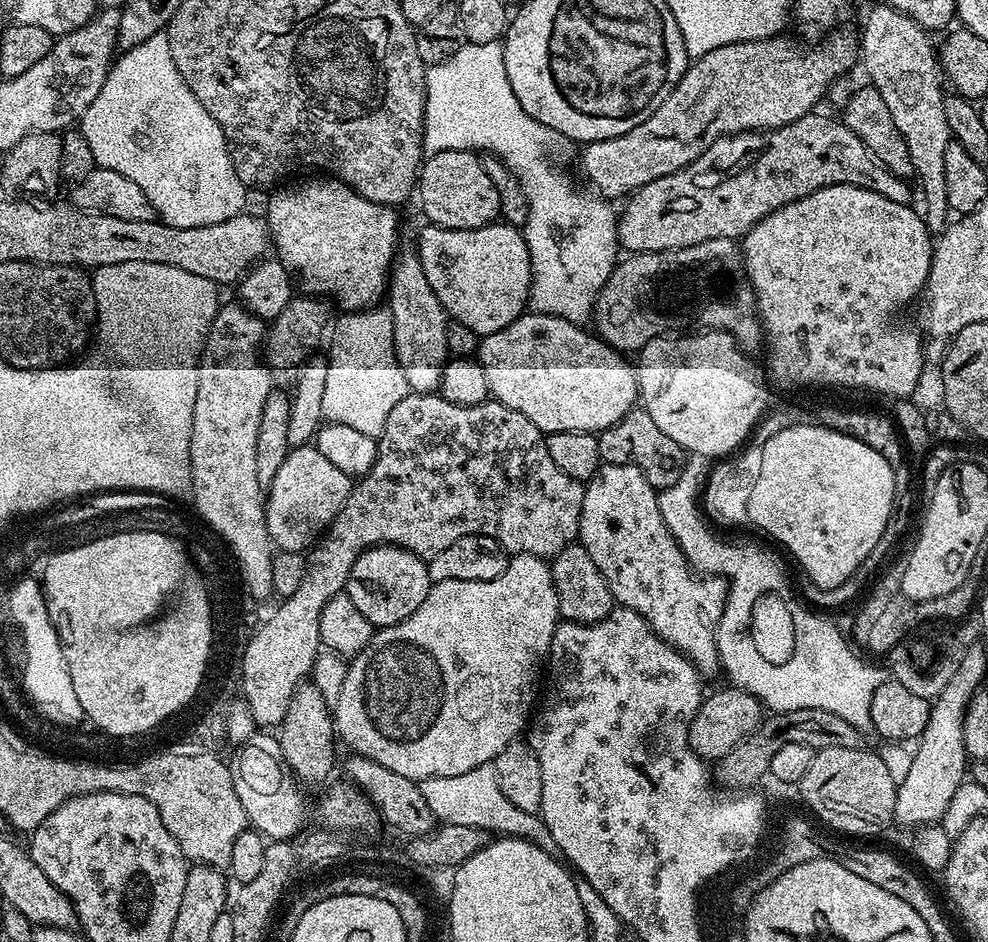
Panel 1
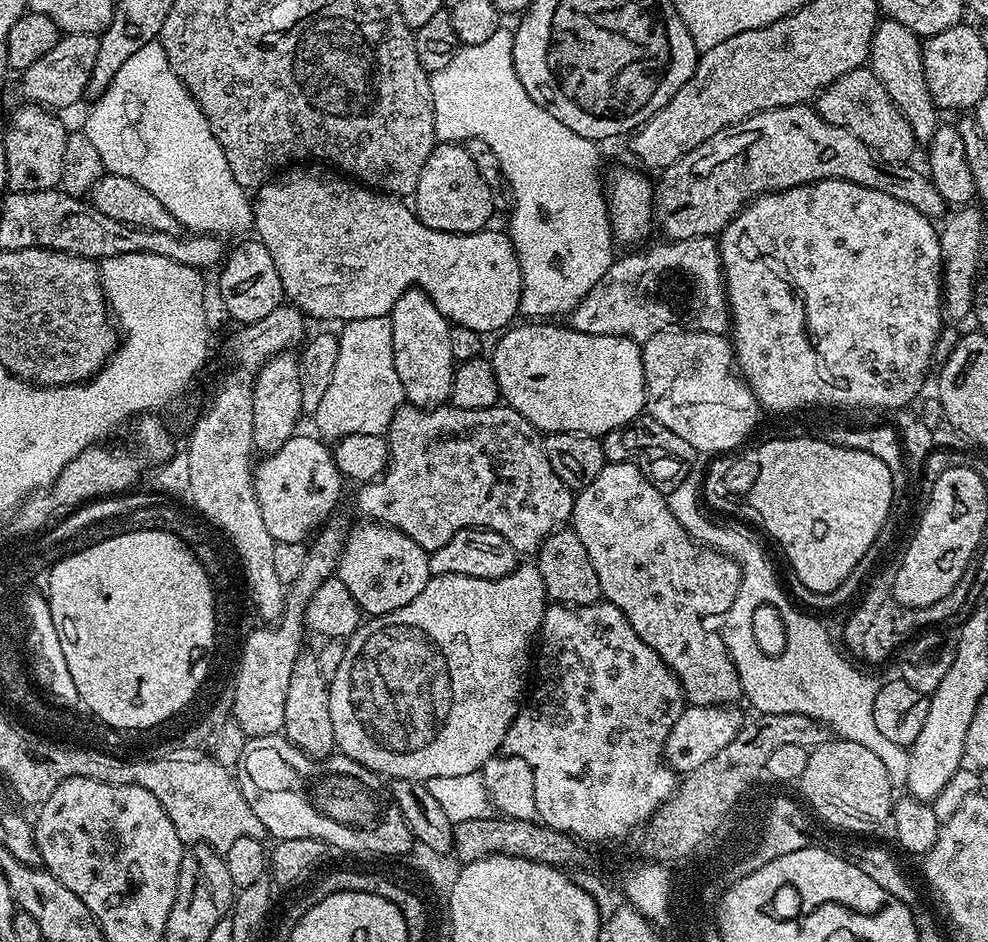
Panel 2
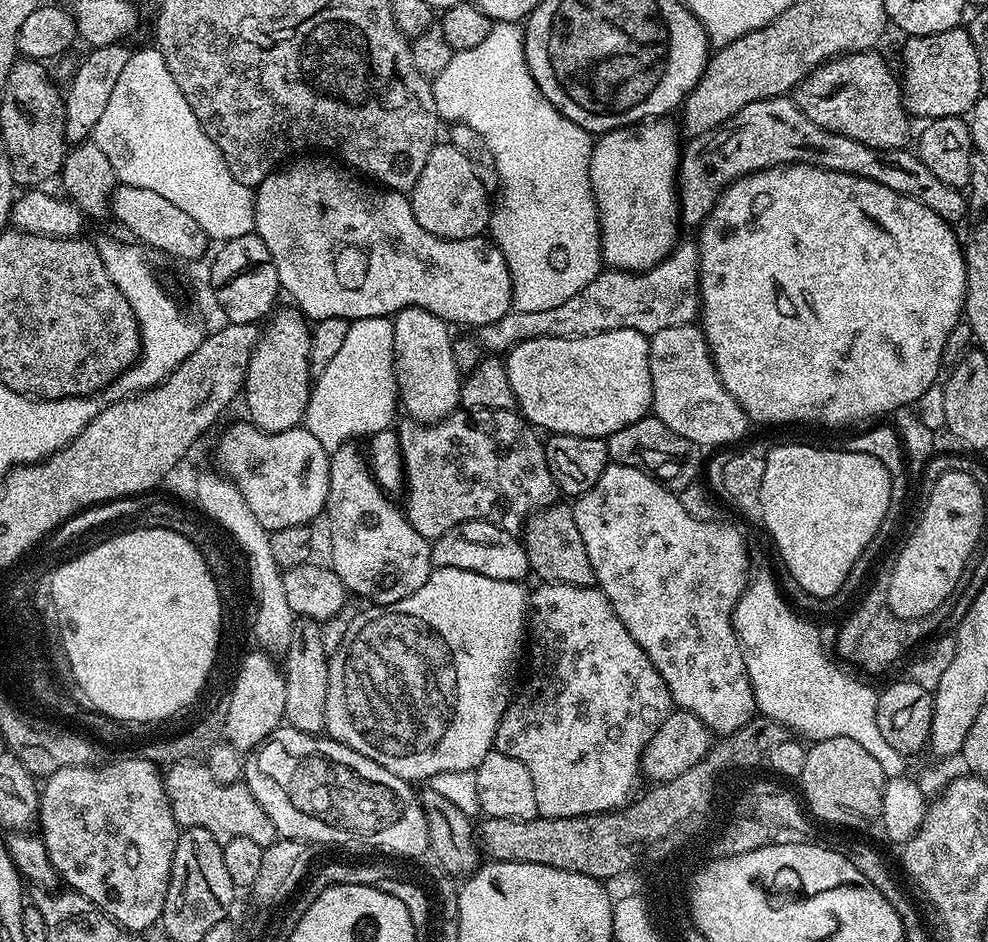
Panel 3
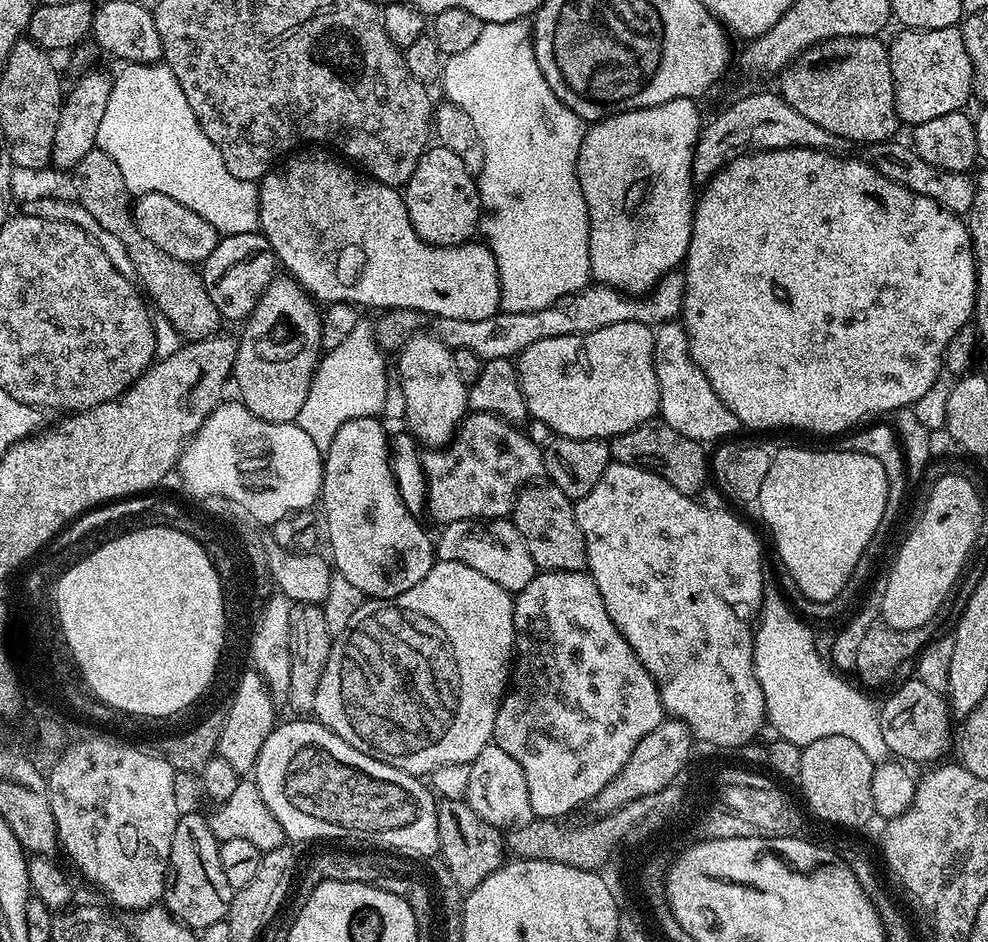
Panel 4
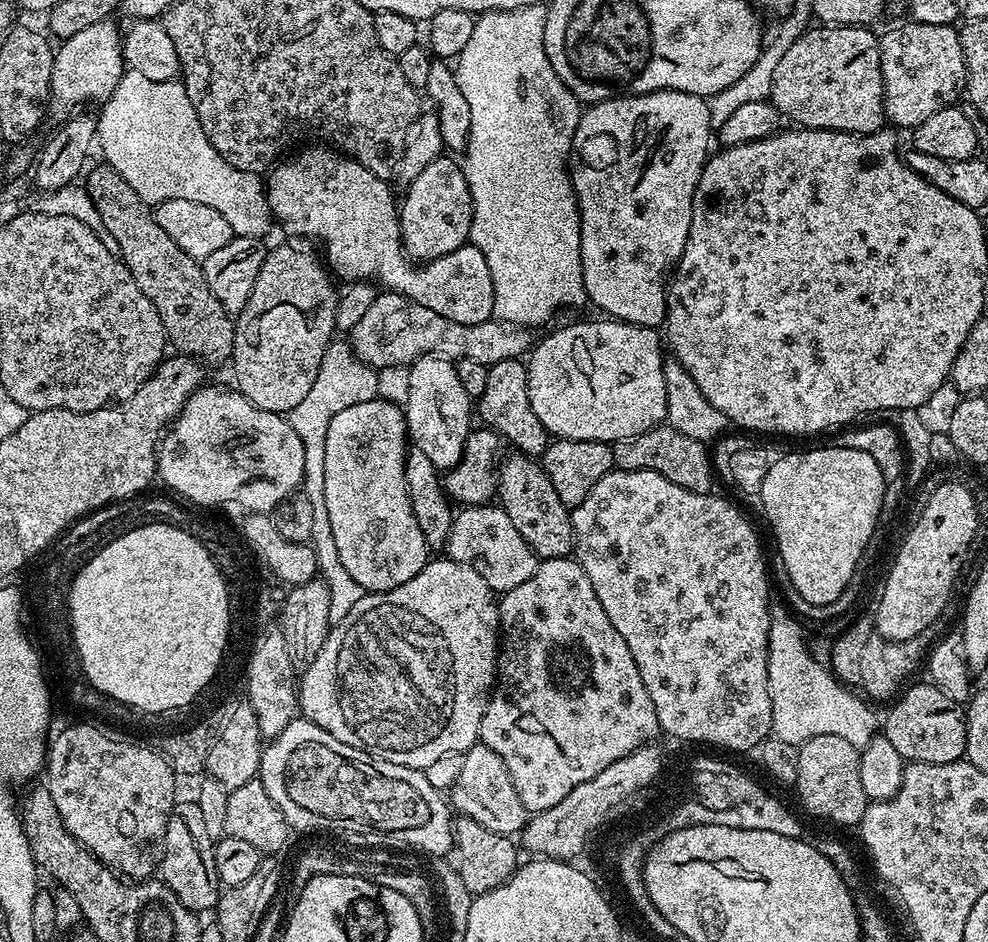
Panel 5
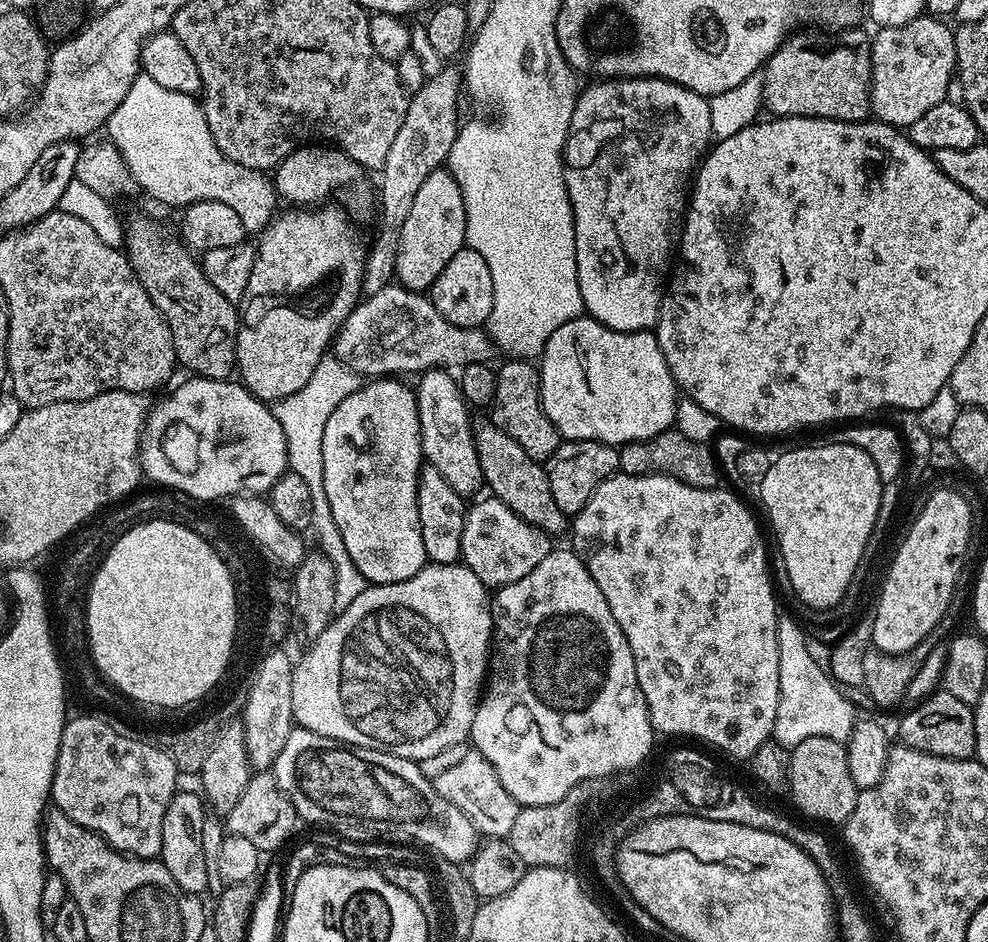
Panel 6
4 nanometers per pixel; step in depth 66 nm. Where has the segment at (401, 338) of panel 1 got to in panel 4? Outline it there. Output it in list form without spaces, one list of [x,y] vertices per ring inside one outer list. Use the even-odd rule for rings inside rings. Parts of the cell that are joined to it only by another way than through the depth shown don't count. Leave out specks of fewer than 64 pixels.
[[[434,334],[424,335],[411,336],[399,349],[400,396],[404,399],[404,416],[408,419],[407,431],[429,449],[442,448],[452,441],[456,429],[470,411],[468,385],[458,378],[453,349],[447,348]]]

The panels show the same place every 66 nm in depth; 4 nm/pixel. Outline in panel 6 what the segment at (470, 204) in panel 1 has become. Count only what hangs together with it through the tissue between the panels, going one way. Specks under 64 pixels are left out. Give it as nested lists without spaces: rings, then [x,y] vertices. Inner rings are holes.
[[[447,167],[434,170],[414,197],[410,214],[403,223],[398,238],[395,279],[411,292],[423,293],[446,270],[450,258],[466,246],[466,206],[462,202],[462,190],[449,174]]]

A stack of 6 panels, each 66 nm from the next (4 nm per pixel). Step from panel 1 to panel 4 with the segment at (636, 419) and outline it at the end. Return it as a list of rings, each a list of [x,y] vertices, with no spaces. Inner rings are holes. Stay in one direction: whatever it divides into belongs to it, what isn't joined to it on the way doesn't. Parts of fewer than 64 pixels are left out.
[[[649,422],[640,424],[626,434],[611,437],[610,447],[613,461],[617,464],[637,464],[650,472],[657,472],[674,490],[682,490],[682,494],[695,497],[696,491],[710,480],[710,456],[704,453],[705,445],[699,440],[686,438],[686,434],[678,434],[668,424]]]

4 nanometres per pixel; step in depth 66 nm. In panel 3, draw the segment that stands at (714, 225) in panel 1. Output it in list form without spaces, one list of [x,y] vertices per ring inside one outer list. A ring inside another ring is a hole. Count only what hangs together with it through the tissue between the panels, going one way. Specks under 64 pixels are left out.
[[[788,96],[750,102],[750,106],[742,106],[742,110],[726,122],[700,136],[691,137],[683,145],[678,173],[680,216],[685,225],[699,226],[712,212],[724,189],[734,181],[752,172],[786,164],[817,164],[820,168],[870,178],[882,186],[890,186],[890,190],[906,194],[922,202],[922,206],[930,206],[930,210],[943,220],[963,221],[968,215],[965,193],[954,186],[946,186],[946,182],[936,177],[915,151],[908,151],[903,147],[880,152],[854,138],[822,130],[822,126],[814,126],[814,122],[802,114],[795,99]]]

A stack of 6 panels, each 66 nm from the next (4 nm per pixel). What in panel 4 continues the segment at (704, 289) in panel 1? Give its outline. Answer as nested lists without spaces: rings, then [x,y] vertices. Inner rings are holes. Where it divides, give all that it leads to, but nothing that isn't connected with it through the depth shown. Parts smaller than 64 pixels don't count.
[[[679,271],[667,272],[662,279],[660,279],[655,286],[655,289],[647,294],[625,294],[619,292],[617,288],[607,288],[605,284],[597,284],[595,282],[589,283],[587,288],[578,290],[574,294],[566,294],[566,298],[562,298],[558,302],[554,302],[550,306],[546,306],[542,310],[534,310],[533,312],[505,312],[503,310],[495,312],[490,318],[478,318],[478,322],[466,322],[462,318],[439,318],[435,321],[436,328],[434,328],[434,335],[444,343],[447,348],[469,348],[474,350],[474,354],[478,354],[478,358],[483,360],[493,360],[494,358],[506,358],[512,360],[519,357],[520,353],[526,350],[526,346],[534,346],[534,342],[542,342],[542,338],[558,338],[559,336],[581,336],[587,332],[600,330],[602,326],[614,326],[614,322],[642,322],[649,326],[659,326],[672,321],[675,321],[680,314],[680,308],[684,304],[684,278]]]

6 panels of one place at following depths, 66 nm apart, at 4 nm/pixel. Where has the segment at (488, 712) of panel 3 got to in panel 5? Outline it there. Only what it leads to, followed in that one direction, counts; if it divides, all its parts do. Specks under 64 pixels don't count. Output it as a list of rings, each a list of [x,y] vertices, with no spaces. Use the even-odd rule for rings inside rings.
[[[447,558],[429,559],[426,567],[410,582],[402,582],[392,592],[370,592],[364,595],[362,602],[357,602],[354,610],[342,618],[342,622],[333,624],[322,650],[307,663],[305,670],[298,680],[298,708],[303,719],[322,726],[338,742],[346,742],[346,746],[361,748],[386,762],[398,762],[398,766],[410,766],[423,769],[430,766],[437,758],[455,752],[464,754],[475,746],[480,738],[482,718],[488,709],[488,701],[492,699],[494,685],[498,679],[498,637],[500,635],[500,605],[492,588],[486,586],[482,574],[478,574],[470,566],[459,564]]]

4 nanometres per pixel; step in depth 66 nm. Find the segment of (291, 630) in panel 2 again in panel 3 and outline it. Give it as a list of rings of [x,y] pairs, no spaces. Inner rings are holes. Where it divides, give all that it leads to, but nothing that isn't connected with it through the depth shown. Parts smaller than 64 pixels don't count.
[[[263,650],[249,651],[235,669],[230,704],[223,731],[225,741],[237,752],[248,754],[261,744],[275,728],[285,723],[286,686],[281,665]]]

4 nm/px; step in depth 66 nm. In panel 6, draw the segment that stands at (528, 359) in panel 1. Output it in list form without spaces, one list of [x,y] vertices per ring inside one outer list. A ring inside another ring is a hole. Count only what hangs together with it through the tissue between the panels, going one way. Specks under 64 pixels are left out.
[[[587,314],[579,316],[562,326],[558,326],[558,330],[554,330],[554,334],[550,334],[544,351],[538,357],[538,371],[540,373],[540,405],[546,418],[550,418],[550,422],[554,422],[554,426],[564,440],[597,440],[598,442],[623,446],[635,440],[654,438],[658,434],[669,431],[676,423],[676,402],[678,399],[676,379],[673,378],[666,366],[666,358],[658,346],[655,331],[619,332],[618,330],[610,330],[602,322],[593,320]]]

